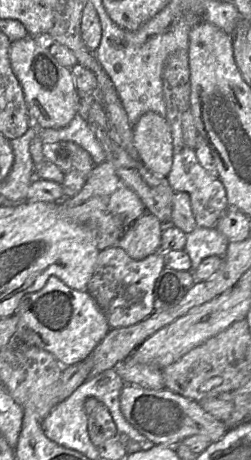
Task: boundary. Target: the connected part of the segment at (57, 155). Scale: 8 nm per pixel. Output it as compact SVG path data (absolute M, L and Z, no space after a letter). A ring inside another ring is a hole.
M71 141L45 143L42 151L44 159L57 166L63 173L76 171L86 177L95 167L90 154Z

